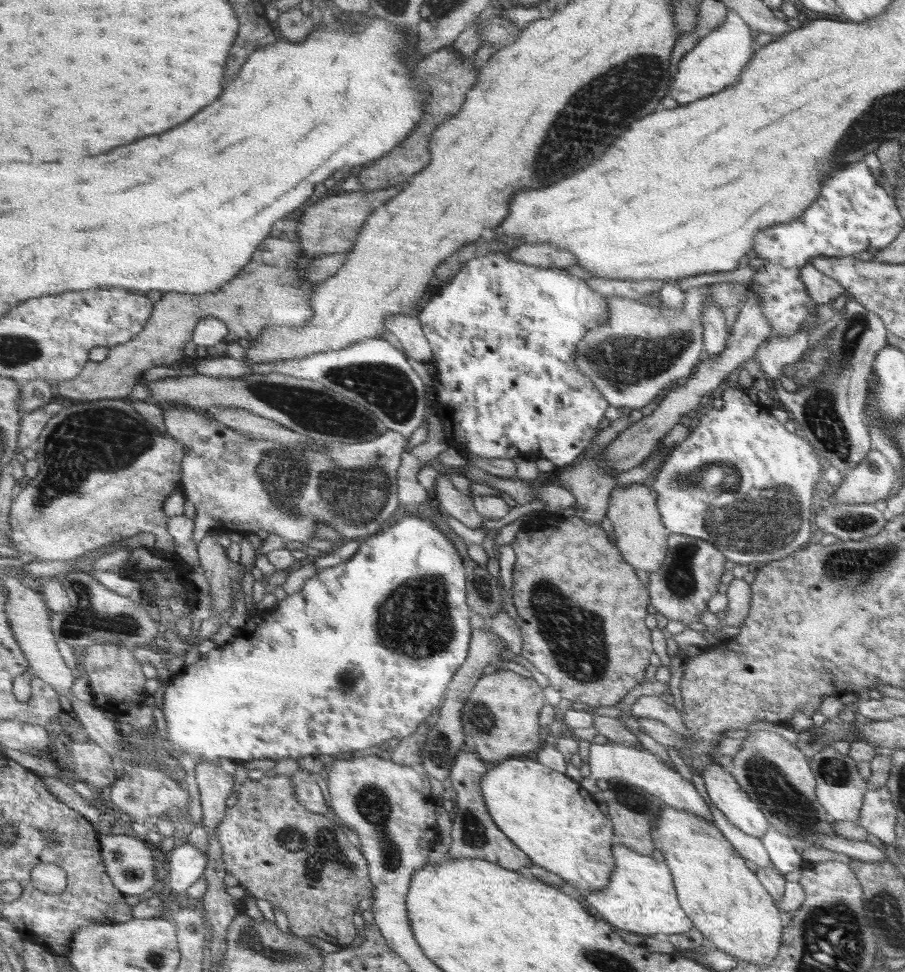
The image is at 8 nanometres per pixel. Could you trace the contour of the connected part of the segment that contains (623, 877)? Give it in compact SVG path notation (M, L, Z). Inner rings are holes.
M616 844L613 850L617 870L604 890L592 890L585 895L592 912L606 922L630 933L653 936L688 933L692 920L682 911L673 884L669 865L656 862L651 855L638 854L630 847Z

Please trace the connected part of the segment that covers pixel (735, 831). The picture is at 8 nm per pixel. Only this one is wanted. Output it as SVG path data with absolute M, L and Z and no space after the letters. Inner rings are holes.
M704 796L703 799L708 802L707 805L709 806L713 823L734 845L738 854L742 855L742 858L751 860L759 867L771 867L773 865L772 860L769 858L769 853L765 849L765 845L761 839L756 838L756 836L746 834L739 828L736 828L736 826L726 818L726 815L722 811L719 811L713 803L710 803L710 800L708 800L706 796Z

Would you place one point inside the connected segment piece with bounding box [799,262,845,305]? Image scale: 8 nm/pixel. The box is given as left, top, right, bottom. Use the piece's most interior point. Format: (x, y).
(822, 289)

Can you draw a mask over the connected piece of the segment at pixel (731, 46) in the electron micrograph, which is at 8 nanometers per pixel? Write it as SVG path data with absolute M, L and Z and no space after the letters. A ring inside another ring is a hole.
M727 9L725 21L716 26L708 36L701 38L696 47L680 59L678 72L673 76L670 85L670 98L674 98L680 106L684 106L720 93L730 85L736 85L742 78L744 64L754 59L752 57L754 50L750 48L752 46L750 29L748 23L744 24L741 15Z

